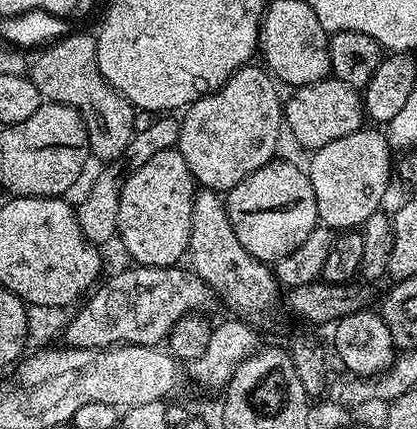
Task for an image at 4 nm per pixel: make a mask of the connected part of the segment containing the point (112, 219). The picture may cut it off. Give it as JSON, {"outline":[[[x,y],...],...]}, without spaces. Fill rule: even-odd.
{"outline":[[[162,114],[157,118],[151,119],[147,128],[139,127],[134,133],[132,142],[120,154],[120,158],[109,161],[106,168],[94,180],[94,185],[90,188],[90,193],[86,196],[86,201],[77,205],[78,221],[82,227],[82,232],[93,244],[103,246],[110,239],[118,236],[118,219],[120,218],[120,194],[124,190],[124,182],[144,162],[150,161],[153,156],[160,154],[164,150],[175,147],[180,138],[182,129],[179,117],[174,114]]]}

